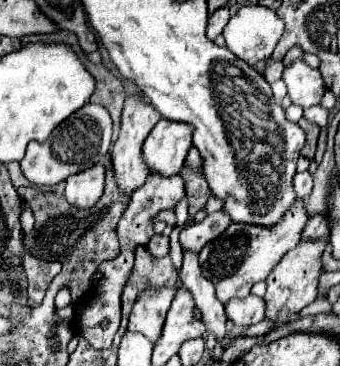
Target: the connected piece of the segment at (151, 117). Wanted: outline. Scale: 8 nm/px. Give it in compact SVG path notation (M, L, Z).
M138 95L126 97L124 111L122 111L122 129L120 129L120 135L118 135L112 151L110 151L112 153L112 161L114 161L116 181L118 181L120 189L126 191L126 193L132 193L136 187L140 187L146 181L148 167L146 167L144 157L142 157L142 143L148 137L148 133L152 131L152 127L160 121L160 117L162 115L156 109L152 109L150 103L146 103Z

